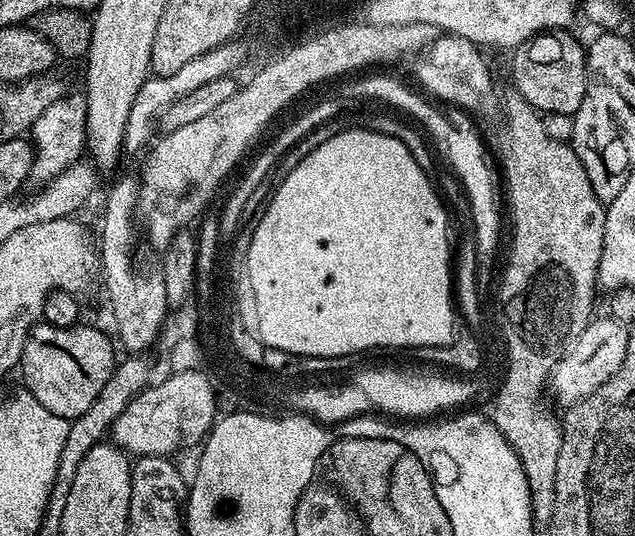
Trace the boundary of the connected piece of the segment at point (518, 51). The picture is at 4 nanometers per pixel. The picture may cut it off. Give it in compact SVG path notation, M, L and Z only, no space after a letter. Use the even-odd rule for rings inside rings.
M548 30L530 36L510 53L514 91L540 114L552 112L574 117L587 89L587 53L567 30Z

